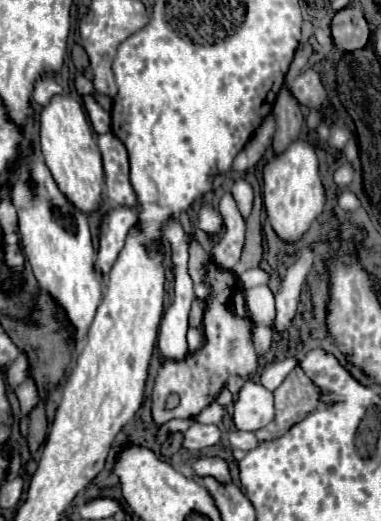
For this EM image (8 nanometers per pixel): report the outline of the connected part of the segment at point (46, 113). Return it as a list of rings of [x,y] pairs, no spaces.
[[[71,93],[55,95],[49,105],[41,111],[41,151],[45,163],[57,181],[59,189],[71,199],[71,203],[83,211],[91,213],[101,203],[101,183],[103,183],[103,165],[101,153],[95,141],[95,133],[85,115],[83,103],[73,99]]]

